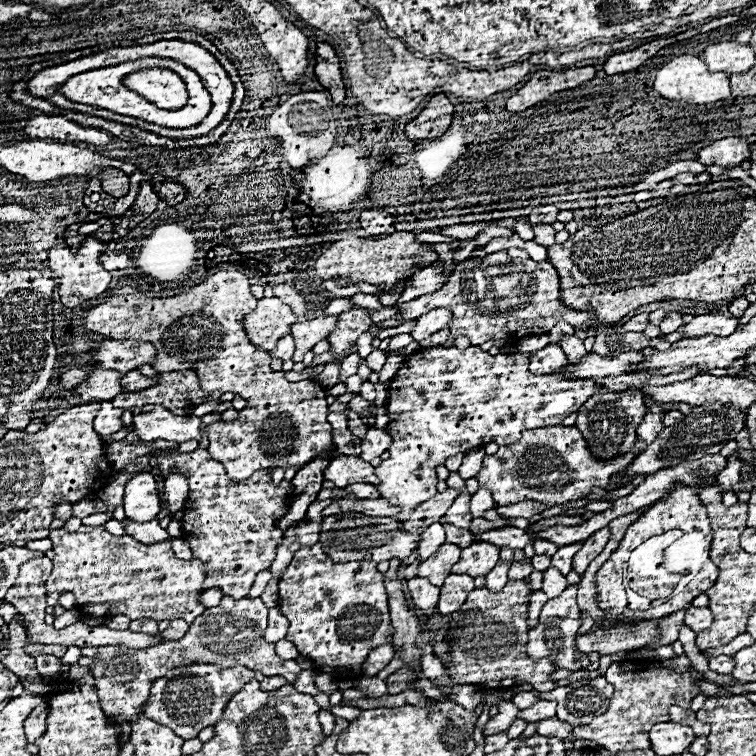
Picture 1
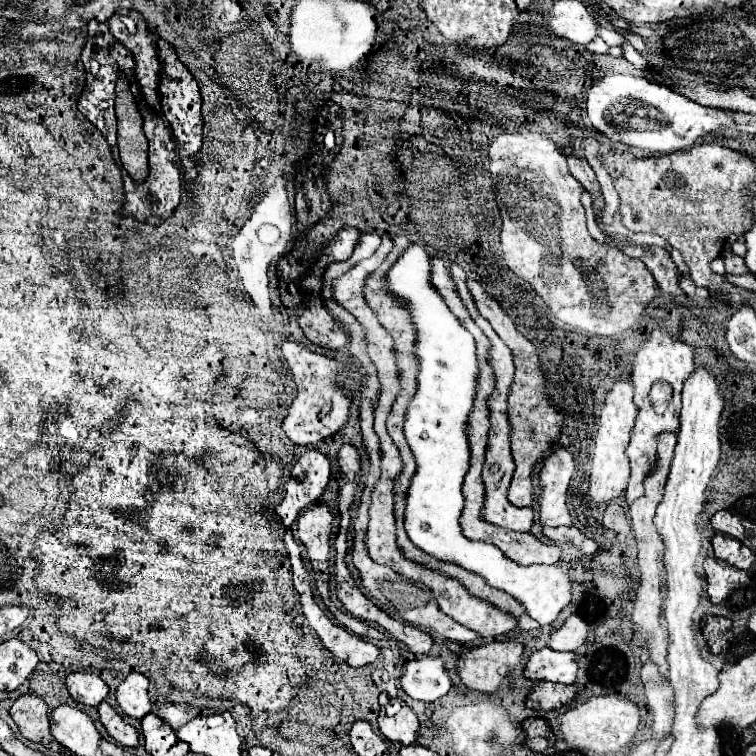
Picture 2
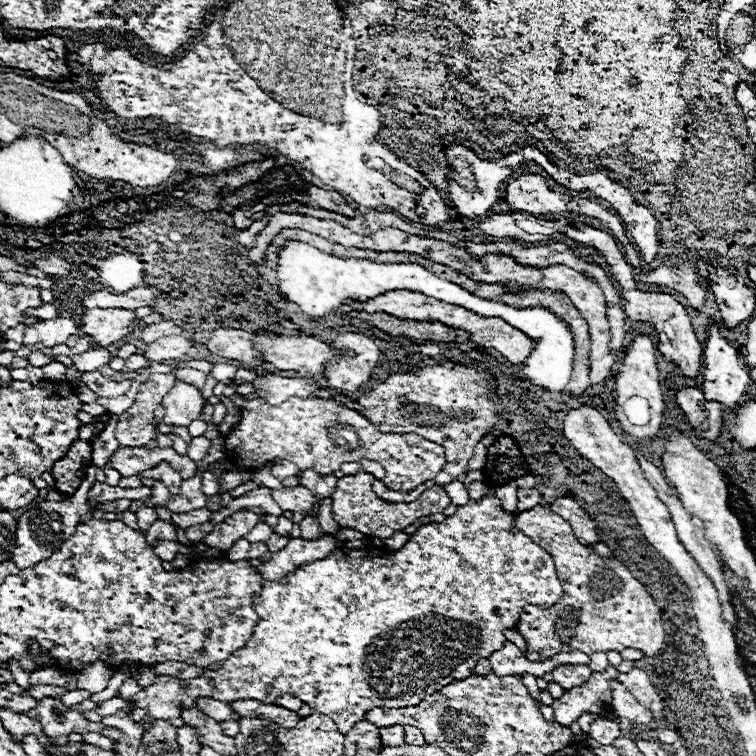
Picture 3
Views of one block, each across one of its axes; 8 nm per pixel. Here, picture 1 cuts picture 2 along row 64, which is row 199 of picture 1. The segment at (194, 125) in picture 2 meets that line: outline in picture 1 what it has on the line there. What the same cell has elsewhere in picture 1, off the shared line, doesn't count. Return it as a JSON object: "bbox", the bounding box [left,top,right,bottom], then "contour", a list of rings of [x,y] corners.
{"bbox":[158,182,186,206],"contour":[[[164,182],[160,188],[158,188],[158,196],[160,200],[164,200],[168,206],[176,206],[182,202],[182,198],[186,198],[186,190],[180,186],[180,184],[168,184]]]}

